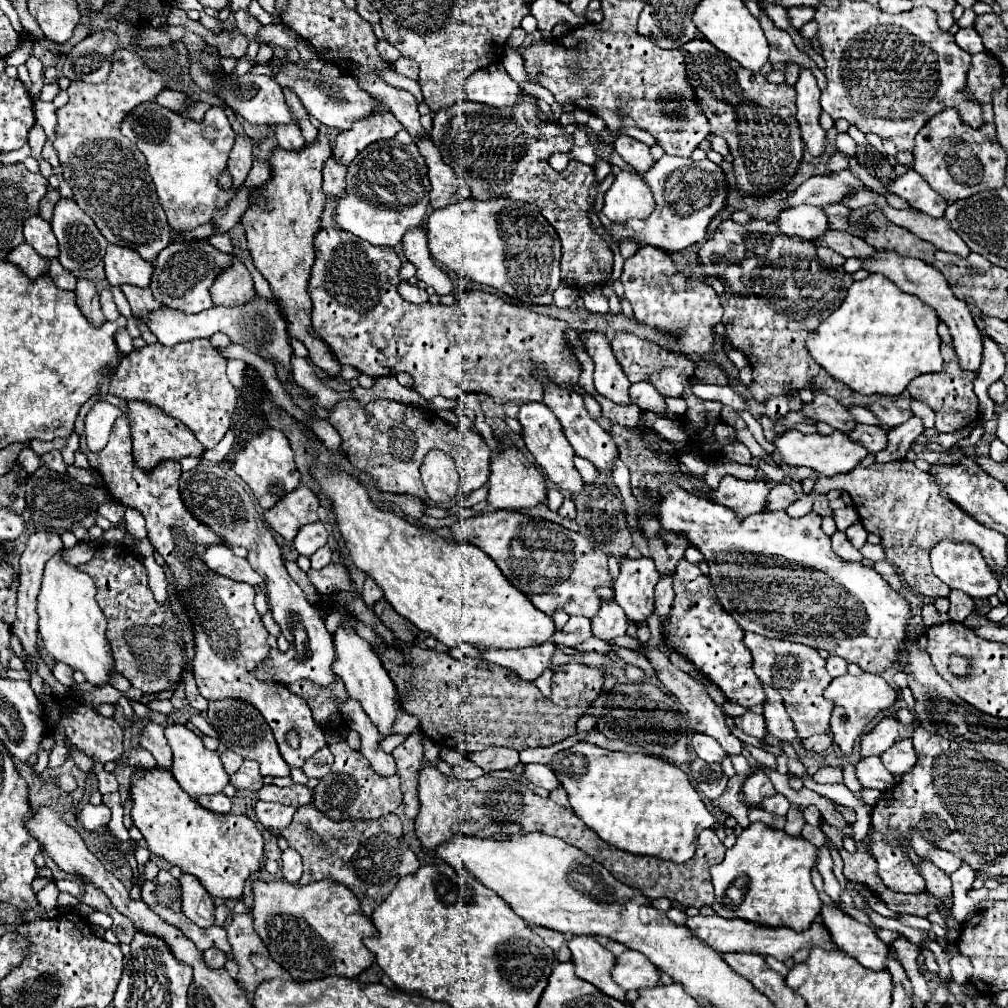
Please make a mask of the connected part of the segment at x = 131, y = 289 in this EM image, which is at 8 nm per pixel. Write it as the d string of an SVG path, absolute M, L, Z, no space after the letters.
M124 284L120 288L122 288L126 300L130 302L132 314L136 318L148 318L150 312L162 308L162 304L156 302L154 296L150 294L150 288L138 288L138 286L128 286L128 284Z

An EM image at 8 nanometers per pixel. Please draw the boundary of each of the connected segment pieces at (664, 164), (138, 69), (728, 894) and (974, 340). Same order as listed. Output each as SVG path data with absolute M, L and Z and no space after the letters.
M662 156L646 174L644 172L638 174L650 186L656 200L656 208L650 218L628 220L628 230L626 226L614 224L612 230L608 232L618 242L626 238L636 238L642 246L652 244L662 250L678 252L686 246L704 240L708 236L710 222L726 208L726 196L728 196L726 174L720 164L714 164L710 160L696 162L692 158Z
M116 50L110 78L102 84L86 84L86 82L72 82L68 86L68 104L58 108L58 138L54 142L54 148L58 152L62 172L66 182L74 190L74 198L80 204L80 208L96 222L100 232L110 244L126 246L136 250L142 258L148 262L154 262L166 246L172 244L172 226L158 202L158 194L154 188L154 182L148 172L148 164L144 154L138 150L138 146L122 136L120 124L126 118L126 114L136 108L138 104L156 100L156 96L166 88L170 80L178 82L182 76L182 66L174 60L168 60L162 70L150 68L136 52L132 50Z
M754 822L736 838L736 844L726 850L726 856L720 864L712 866L710 876L716 890L716 902L712 904L714 912L726 918L744 918L756 924L766 926L790 926L794 930L806 930L814 918L820 914L822 902L818 890L810 880L810 872L816 864L816 846L804 836L790 836L784 830L766 826L764 822Z
M874 250L874 254L870 258L860 258L860 262L862 262L864 270L884 274L900 290L916 294L922 302L932 306L938 312L940 320L946 322L950 328L950 334L954 340L952 344L956 348L960 364L966 366L966 370L978 370L980 368L980 364L982 364L982 334L980 334L980 330L978 330L978 326L976 326L976 322L968 310L968 304L954 296L954 292L946 284L946 278L934 266L928 266L926 262L922 262L918 258L894 254L894 250Z

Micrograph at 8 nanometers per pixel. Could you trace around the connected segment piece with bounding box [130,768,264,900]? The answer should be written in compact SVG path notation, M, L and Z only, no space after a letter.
M154 768L152 772L138 770L132 776L130 794L134 798L134 826L142 832L152 854L196 876L214 898L242 898L246 880L256 874L264 862L264 838L256 822L248 816L222 816L202 808L178 786L172 774L162 768Z

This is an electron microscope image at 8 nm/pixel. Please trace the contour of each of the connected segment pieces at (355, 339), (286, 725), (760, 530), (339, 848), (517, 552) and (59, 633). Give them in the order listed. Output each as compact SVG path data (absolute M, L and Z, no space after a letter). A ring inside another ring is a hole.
M322 228L316 238L314 238L314 246L316 246L316 262L312 266L312 280L310 280L310 296L312 296L312 326L314 330L320 334L320 338L330 346L330 350L334 352L334 356L340 360L340 364L350 364L354 368L358 368L362 374L370 374L370 376L394 376L394 374L400 374L400 372L408 372L414 376L414 390L420 392L424 398L432 400L434 396L444 396L444 398L460 398L468 392L484 392L492 398L500 398L500 400L516 400L516 398L522 398L526 402L542 402L542 396L544 396L544 388L542 388L542 382L538 378L534 378L534 370L538 370L538 366L542 366L542 370L546 372L546 378L558 386L562 384L578 384L578 378L582 374L582 364L578 362L572 346L568 344L568 338L564 334L564 330L568 328L566 322L562 320L556 320L552 316L544 316L544 314L536 314L532 312L530 308L522 306L522 304L512 304L508 298L504 296L496 296L493 293L487 293L484 291L465 291L462 293L461 298L456 304L452 306L444 306L444 304L408 304L396 290L398 282L400 282L400 276L398 276L398 270L400 270L400 258L398 254L394 252L394 248L378 248L378 246L370 246L370 242L362 242L358 236L346 232L346 230L340 230L340 228Z
M96 394L90 398L82 412L76 418L76 434L80 436L80 450L86 454L90 468L98 470L104 478L104 484L108 492L122 502L124 506L132 506L140 510L146 518L146 530L148 538L154 544L154 548L164 556L172 570L172 580L182 592L182 604L190 612L190 622L196 630L196 656L194 656L194 678L198 684L200 694L208 700L244 700L252 704L268 722L268 726L274 732L274 738L278 742L278 748L282 752L282 758L290 766L304 766L312 754L316 754L320 748L326 746L326 738L322 728L312 720L310 706L300 696L292 694L282 682L276 680L258 680L256 670L262 666L262 662L268 658L270 644L268 644L268 630L262 624L260 614L254 608L254 586L232 582L230 578L222 578L220 574L210 572L210 568L202 566L202 550L210 544L222 542L218 534L214 534L208 526L202 526L184 506L182 498L178 494L178 478L180 478L180 464L178 462L162 462L150 472L142 472L134 466L132 460L132 436L130 436L130 418L128 418L128 402L114 396L114 394ZM106 400L122 410L122 414L116 418L112 434L104 450L90 452L86 446L84 436L84 418L88 410L100 402ZM288 730L300 732L300 748L292 750L284 738Z
M666 484L662 488L662 504L658 506L658 516L662 518L662 526L666 530L672 530L672 532L684 532L690 540L690 544L696 544L698 550L704 554L708 566L710 566L710 580L716 588L716 596L722 604L724 610L728 610L728 614L746 630L746 632L754 632L754 634L760 634L760 636L766 636L766 638L784 638L784 640L792 640L792 642L800 642L800 644L806 644L810 648L816 648L816 650L826 650L828 654L836 654L840 658L844 658L846 662L854 662L858 664L864 672L872 672L872 674L884 674L886 670L890 670L892 666L896 666L896 658L898 658L898 650L908 642L910 638L910 620L912 620L912 608L908 604L906 598L902 598L898 592L894 592L888 582L874 570L874 568L868 568L864 566L862 562L848 562L848 560L842 560L840 556L836 556L836 552L832 550L832 544L830 544L830 536L826 536L822 532L822 518L816 514L816 512L808 512L806 516L802 518L792 518L788 516L784 510L778 510L778 512L758 512L758 514L752 514L744 520L738 520L736 512L728 506L722 506L722 504L716 504L708 498L702 498L702 496L696 496L688 490L682 490L680 486L670 486Z
M302 806L296 810L292 824L280 834L288 840L290 848L298 850L304 860L304 874L300 884L312 884L318 880L332 880L348 886L360 900L362 912L372 916L372 912L388 898L388 894L396 888L398 880L414 874L418 870L418 858L408 848L402 838L402 824L396 814L386 814L380 820L330 820L326 814L314 810L314 806ZM302 826L312 826L316 834L322 834L326 842L330 842L330 852L322 850L322 846L314 846L306 834L302 834Z
M496 510L490 514L478 514L472 518L466 518L454 526L454 534L462 542L470 542L484 550L502 570L502 574L520 590L524 592L536 608L546 612L548 616L554 616L558 608L566 610L568 616L586 616L594 618L600 610L600 596L598 588L600 586L612 586L614 578L608 572L608 556L604 552L594 552L586 548L586 540L578 536L578 532L572 532L556 522L548 522L542 518L532 518L514 510Z
M58 552L58 556L50 558L46 562L44 578L42 578L42 590L38 594L40 638L42 638L44 650L56 662L64 662L72 670L80 670L86 676L86 682L90 682L92 686L106 686L106 684L110 684L110 676L116 674L116 666L114 666L114 656L112 656L112 650L110 650L110 642L106 638L106 616L104 616L102 608L98 606L94 596L96 596L96 586L94 586L90 576L86 576L84 572L78 572L76 566L66 564L60 558L60 552Z

